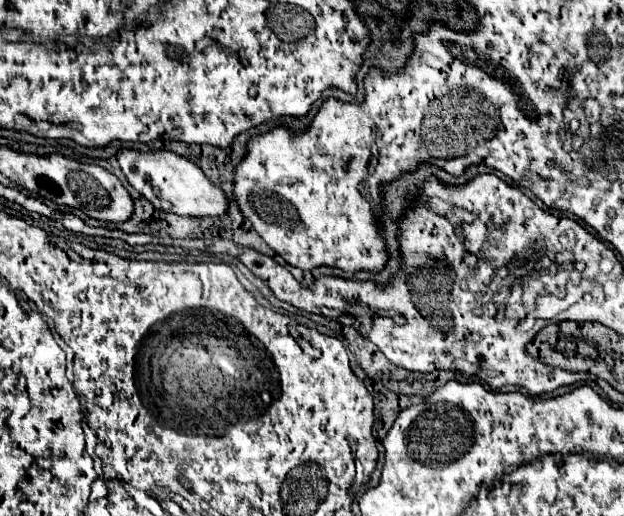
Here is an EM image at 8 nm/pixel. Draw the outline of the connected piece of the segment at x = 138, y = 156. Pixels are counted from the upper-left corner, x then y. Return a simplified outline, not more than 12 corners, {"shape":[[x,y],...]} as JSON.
{"shape":[[169,150],[115,154],[129,184],[179,216],[227,212],[201,168]]}

